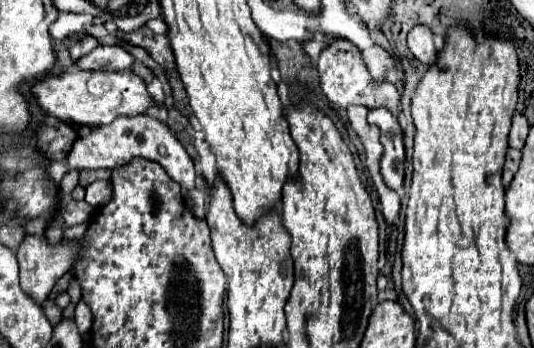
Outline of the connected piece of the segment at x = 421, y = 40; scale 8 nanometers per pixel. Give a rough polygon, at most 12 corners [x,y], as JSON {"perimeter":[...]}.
{"perimeter":[[414,26],[408,50],[422,64],[436,60],[432,32]]}

